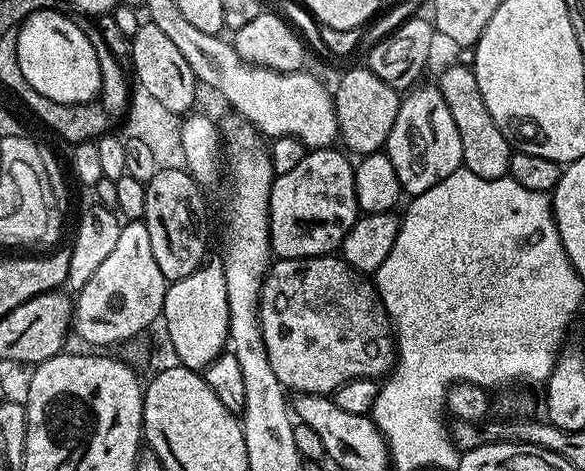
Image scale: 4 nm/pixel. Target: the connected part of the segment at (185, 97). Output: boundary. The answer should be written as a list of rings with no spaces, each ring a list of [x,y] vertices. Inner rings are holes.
[[[149,22],[139,23],[134,36],[129,37],[129,62],[134,63],[133,79],[149,94],[158,98],[168,110],[177,114],[191,111],[200,85],[192,74],[192,66],[180,54],[180,49],[160,30],[160,26]]]

